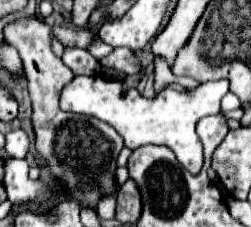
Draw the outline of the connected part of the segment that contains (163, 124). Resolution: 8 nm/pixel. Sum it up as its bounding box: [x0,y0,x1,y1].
[60,74,229,174]

